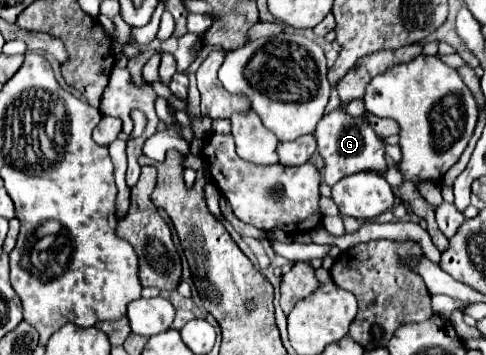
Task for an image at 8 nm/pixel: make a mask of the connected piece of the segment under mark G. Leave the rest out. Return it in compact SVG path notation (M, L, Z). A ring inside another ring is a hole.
M344 107L326 113L316 125L314 137L318 143L318 153L324 159L324 183L328 183L330 187L338 183L342 177L352 175L356 171L378 171L378 173L386 171L384 161L386 143L362 117L348 115Z

